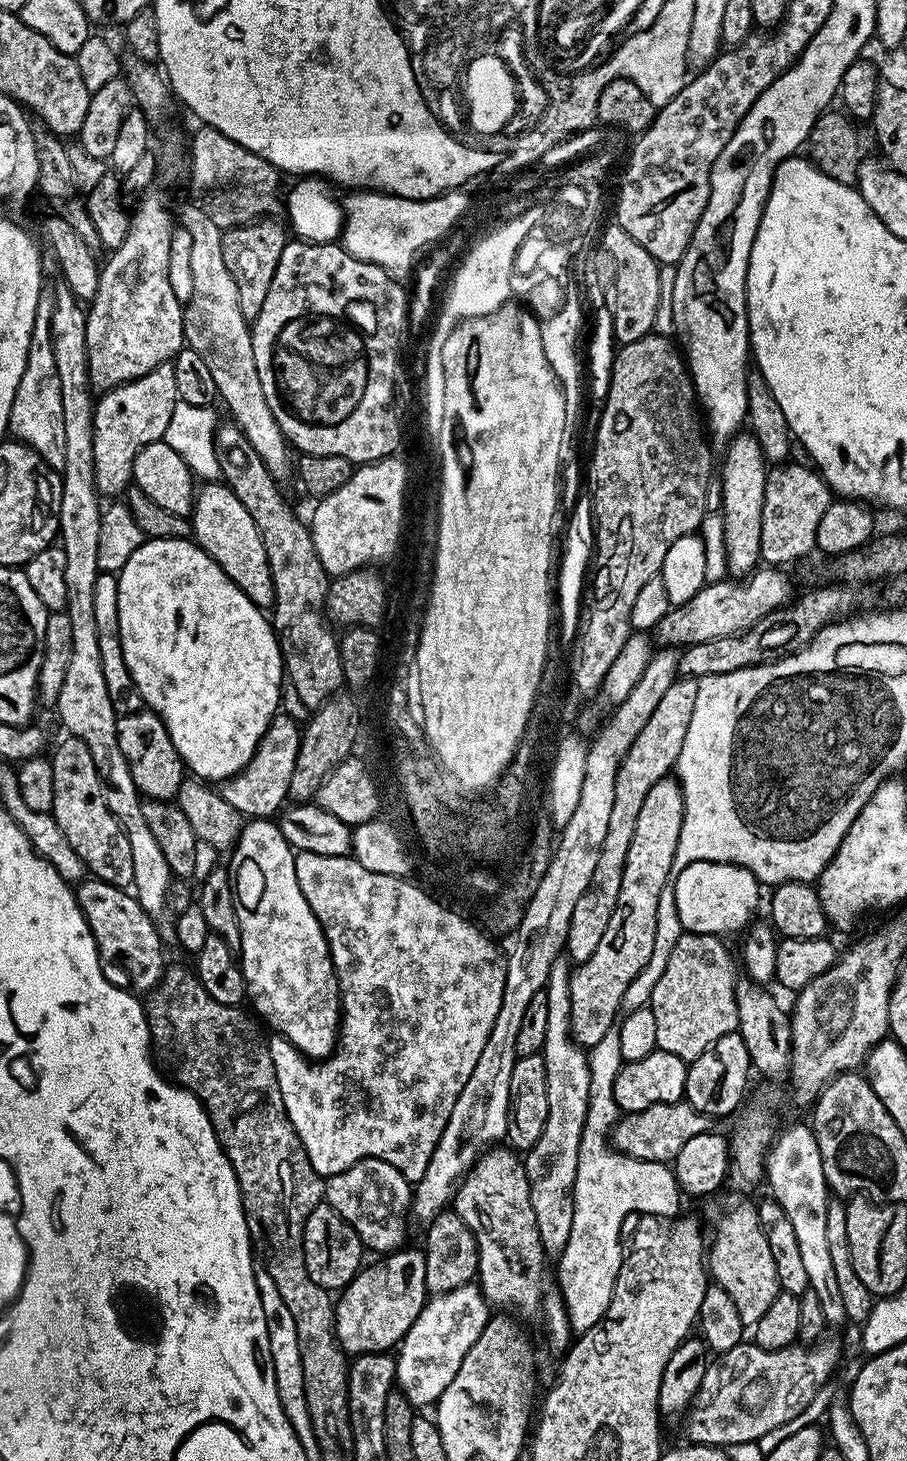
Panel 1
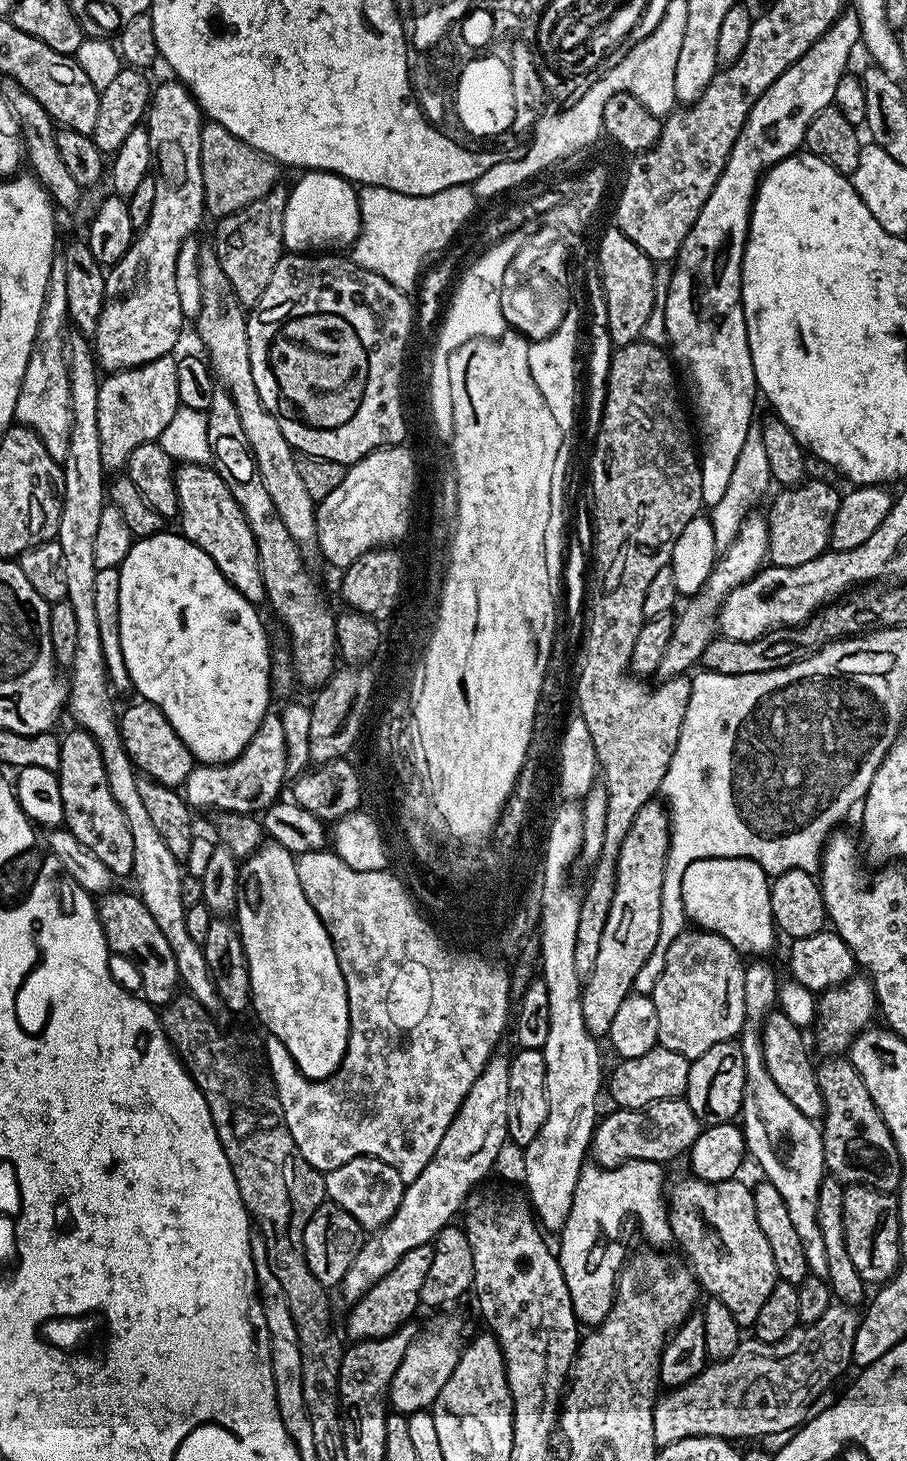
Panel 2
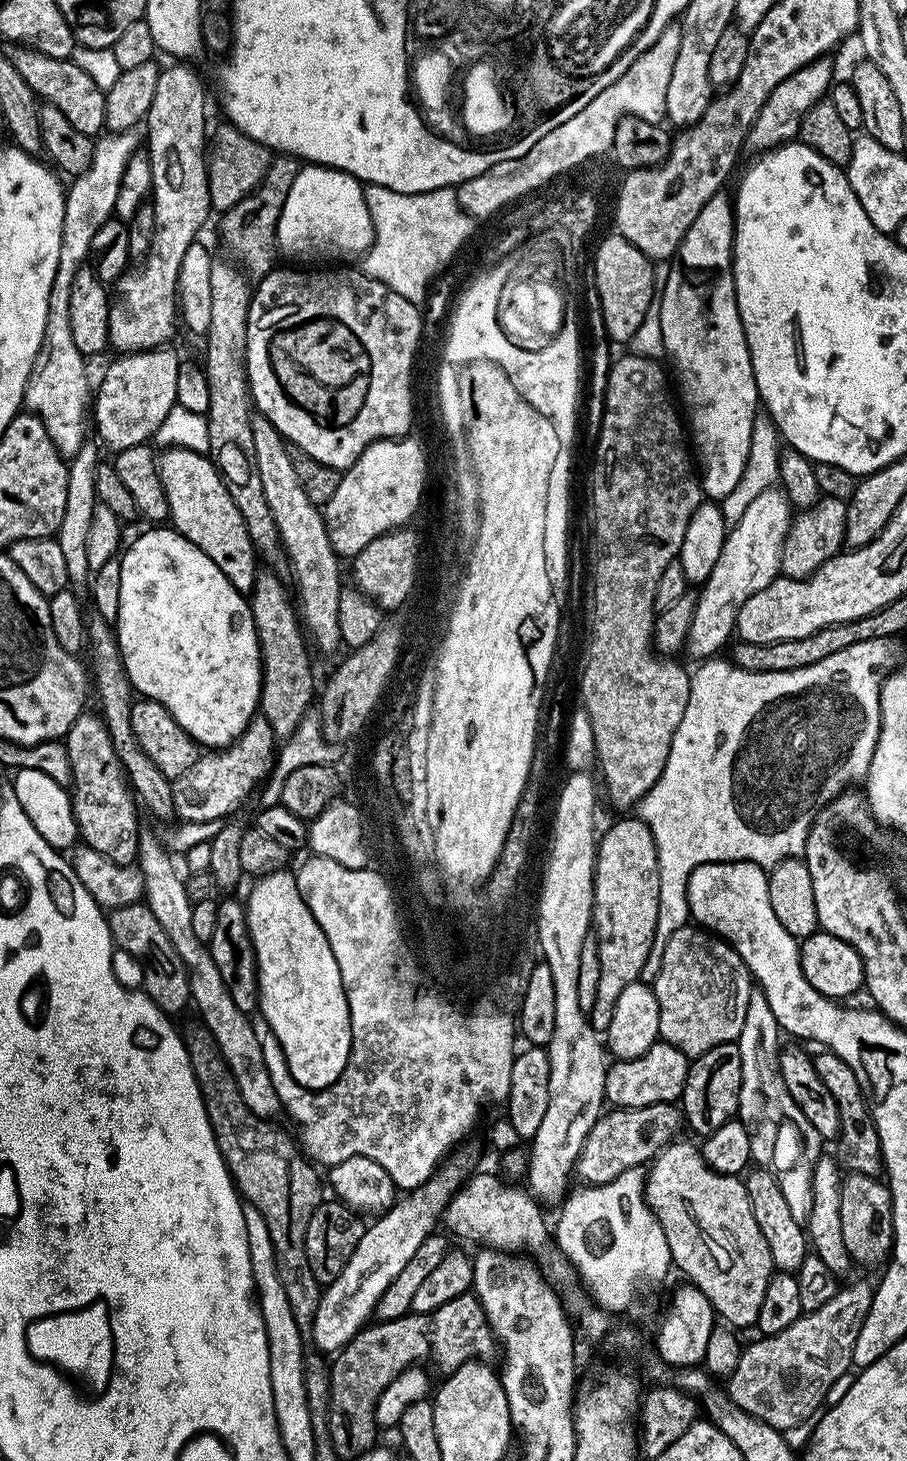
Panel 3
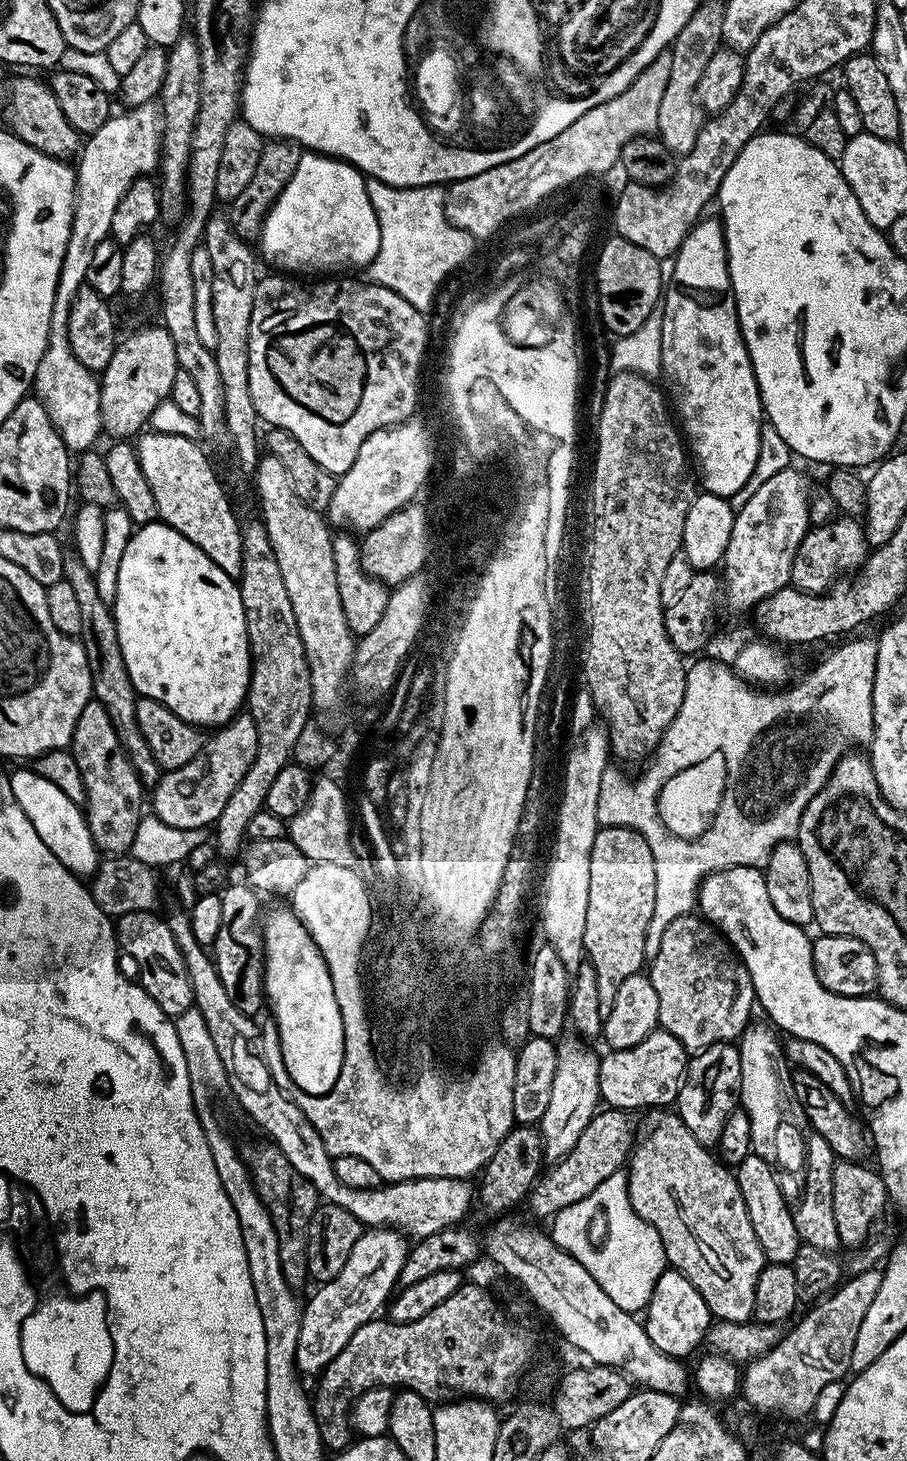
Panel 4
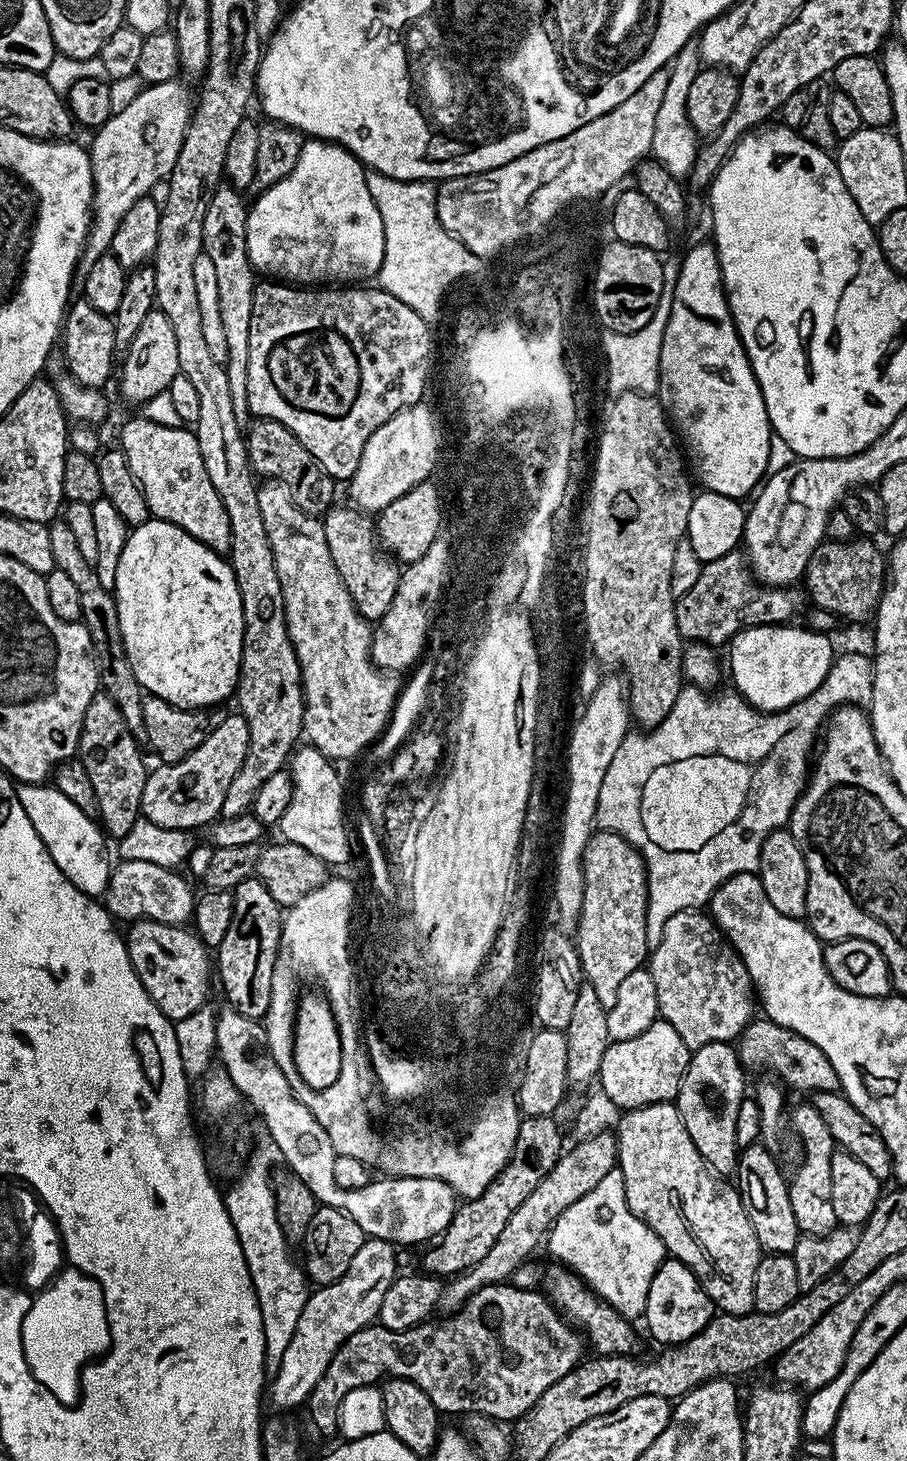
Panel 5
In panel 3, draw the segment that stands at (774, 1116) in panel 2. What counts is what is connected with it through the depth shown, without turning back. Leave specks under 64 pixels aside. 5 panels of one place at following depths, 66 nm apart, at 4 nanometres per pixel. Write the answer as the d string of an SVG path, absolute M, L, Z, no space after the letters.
M754 986L750 992L750 1000L747 1003L746 1017L742 1024L742 1032L736 1043L739 1046L739 1057L741 1059L742 1074L741 1080L748 1080L752 1088L756 1088L756 1080L764 1084L764 1092L768 1092L768 1108L764 1108L764 1116L778 1116L781 1120L791 1118L798 1122L798 1127L802 1130L802 1142L805 1146L805 1154L802 1162L794 1170L788 1170L779 1174L778 1179L782 1186L782 1194L786 1197L786 1203L790 1206L790 1214L800 1221L807 1221L812 1205L812 1167L816 1160L822 1155L822 1141L818 1130L806 1122L806 1114L798 1110L794 1098L790 1098L790 1090L786 1090L786 1082L782 1082L782 1070L780 1069L780 1050L782 1047L782 1029L774 1017L774 1012L770 1009L770 1004L766 1000L765 992L762 988Z

